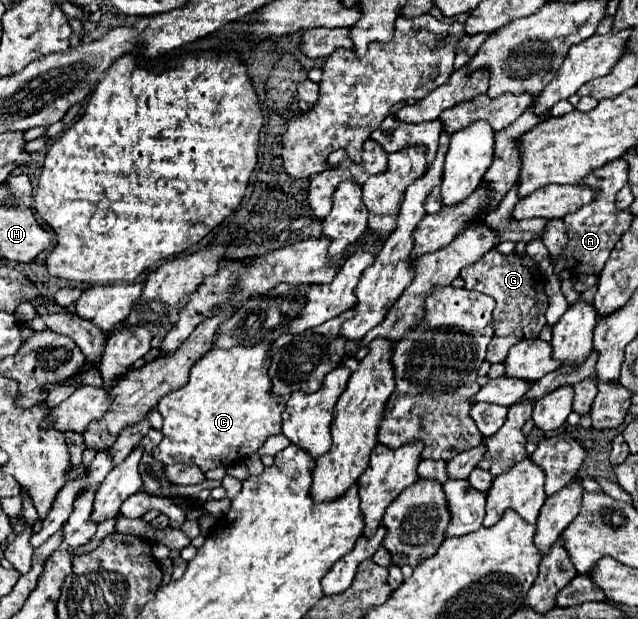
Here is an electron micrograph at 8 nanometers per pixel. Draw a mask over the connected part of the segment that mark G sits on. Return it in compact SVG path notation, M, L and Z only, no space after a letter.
M491 249L479 263L473 263L471 267L465 267L461 271L461 277L465 279L465 287L491 295L497 301L497 307L493 311L493 339L487 349L487 361L501 363L507 359L507 351L525 339L539 337L541 327L545 325L545 311L547 311L547 295L543 291L545 279L539 273L539 267L533 259L519 257L517 253L503 255L497 249Z

